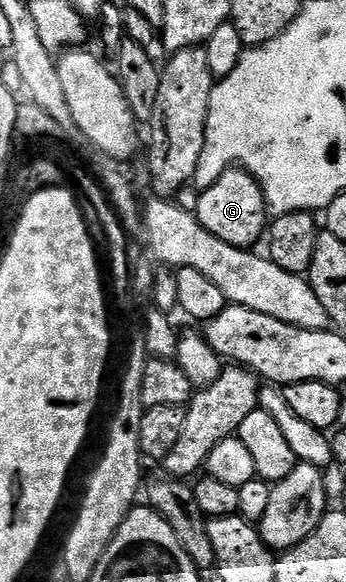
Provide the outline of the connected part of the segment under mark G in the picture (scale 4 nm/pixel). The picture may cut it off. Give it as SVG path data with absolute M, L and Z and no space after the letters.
M231 168L223 172L220 180L212 184L208 189L197 195L198 223L212 236L224 240L224 244L241 246L243 248L253 247L258 237L265 235L268 230L268 211L266 209L266 197L260 188L260 184L241 168Z

